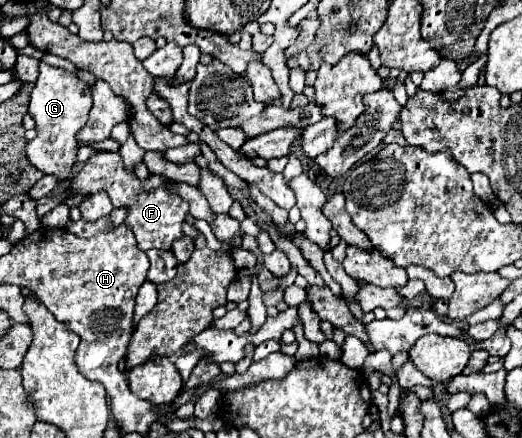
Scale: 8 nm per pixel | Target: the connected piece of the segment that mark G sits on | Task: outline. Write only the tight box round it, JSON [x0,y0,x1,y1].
[27,62,91,180]

